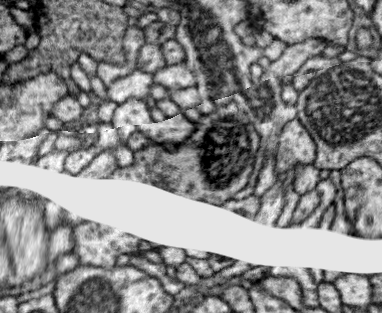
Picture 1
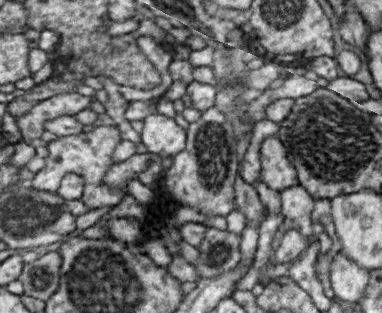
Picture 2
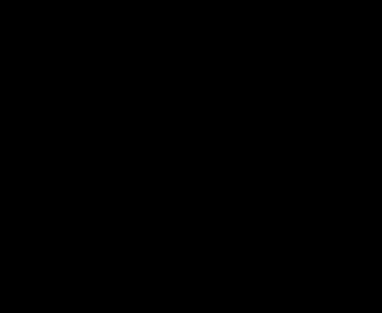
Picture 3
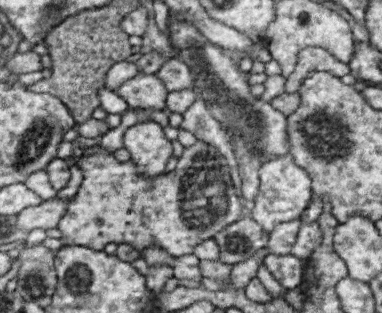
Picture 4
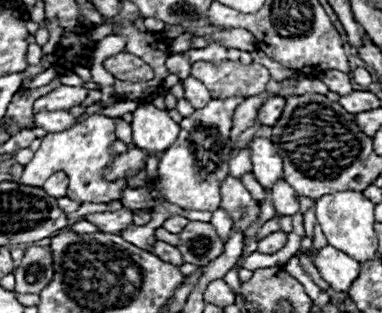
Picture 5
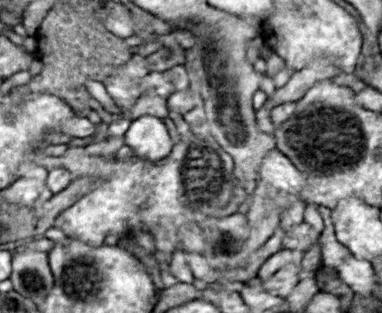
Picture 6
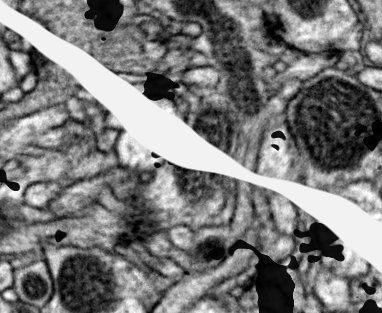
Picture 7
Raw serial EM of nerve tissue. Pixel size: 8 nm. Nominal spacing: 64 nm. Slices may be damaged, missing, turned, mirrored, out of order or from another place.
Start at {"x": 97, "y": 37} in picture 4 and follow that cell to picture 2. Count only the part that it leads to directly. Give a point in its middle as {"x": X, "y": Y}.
{"x": 83, "y": 52}

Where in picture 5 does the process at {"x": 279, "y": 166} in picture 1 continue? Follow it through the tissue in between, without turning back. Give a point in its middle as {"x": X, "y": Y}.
{"x": 267, "y": 167}

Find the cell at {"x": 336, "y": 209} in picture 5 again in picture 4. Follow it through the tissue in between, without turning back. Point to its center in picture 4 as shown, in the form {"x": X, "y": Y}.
{"x": 357, "y": 241}

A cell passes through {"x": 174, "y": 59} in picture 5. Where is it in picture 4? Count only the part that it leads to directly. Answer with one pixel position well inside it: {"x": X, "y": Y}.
{"x": 149, "y": 91}

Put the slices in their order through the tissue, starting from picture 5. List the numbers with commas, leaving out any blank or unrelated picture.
5, 2, 7, 1, 6, 4

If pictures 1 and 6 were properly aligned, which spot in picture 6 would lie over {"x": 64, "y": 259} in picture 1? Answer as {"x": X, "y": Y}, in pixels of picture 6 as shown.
{"x": 55, "y": 229}

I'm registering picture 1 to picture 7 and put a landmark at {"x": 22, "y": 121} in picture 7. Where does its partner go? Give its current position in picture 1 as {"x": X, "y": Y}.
{"x": 28, "y": 86}

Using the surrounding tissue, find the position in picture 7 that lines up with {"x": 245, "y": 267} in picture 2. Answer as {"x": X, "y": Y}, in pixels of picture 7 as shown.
{"x": 228, "y": 265}

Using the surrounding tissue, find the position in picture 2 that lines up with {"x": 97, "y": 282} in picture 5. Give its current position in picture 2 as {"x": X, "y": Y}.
{"x": 103, "y": 293}

